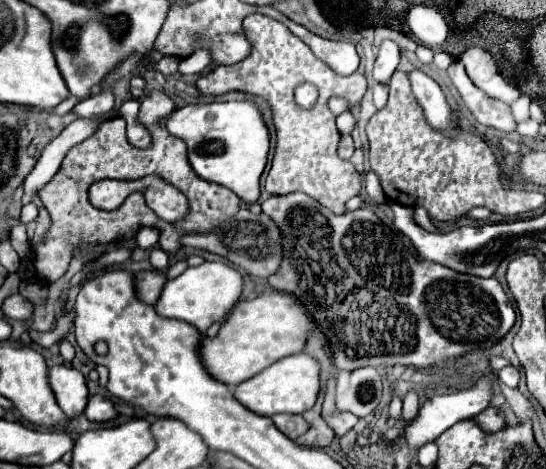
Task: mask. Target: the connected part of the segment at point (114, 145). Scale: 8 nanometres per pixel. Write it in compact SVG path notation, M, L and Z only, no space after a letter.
M152 91L148 97L144 97L140 105L138 119L140 123L150 131L152 135L152 145L150 149L138 149L128 143L126 139L126 121L122 117L112 117L106 119L98 125L96 133L76 147L68 151L68 155L62 161L60 171L52 177L48 185L40 189L40 199L44 207L48 207L48 213L52 217L52 227L48 237L36 247L34 253L34 265L38 271L40 279L46 281L56 281L62 277L62 273L68 269L72 251L76 243L112 243L112 241L124 241L124 239L134 239L140 227L158 227L158 215L144 203L142 193L132 193L126 197L126 201L114 209L114 211L100 211L92 209L88 201L88 189L94 181L100 179L138 179L138 175L160 175L166 183L174 185L178 191L182 191L188 199L188 215L180 219L180 223L164 225L166 231L160 231L160 247L166 253L174 253L180 247L180 237L182 233L206 233L212 231L216 225L222 225L224 221L232 219L232 191L208 183L200 179L188 163L186 157L186 145L178 137L172 137L158 125L160 115L168 115L174 111L172 99L168 99L160 91Z

